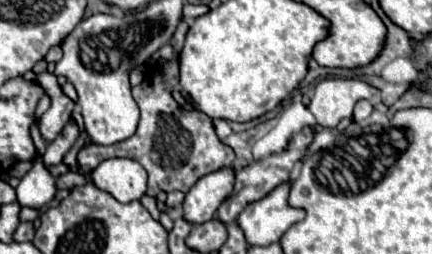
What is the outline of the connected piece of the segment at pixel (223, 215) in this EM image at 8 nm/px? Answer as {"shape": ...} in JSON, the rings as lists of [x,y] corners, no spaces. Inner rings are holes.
{"shape":[[[305,127],[303,133],[297,133],[297,137],[289,143],[289,147],[287,147],[283,153],[279,153],[279,155],[271,155],[271,157],[265,157],[265,159],[261,159],[261,161],[255,161],[253,165],[243,167],[243,169],[237,173],[237,181],[235,181],[235,189],[233,189],[233,193],[221,203],[221,207],[219,207],[219,211],[217,211],[217,217],[219,217],[223,223],[233,223],[245,205],[263,199],[273,187],[277,187],[279,183],[287,181],[289,175],[291,175],[293,163],[295,163],[297,159],[303,157],[303,153],[305,153],[307,145],[311,143],[311,139],[313,139],[313,131],[311,131],[309,127]]]}

